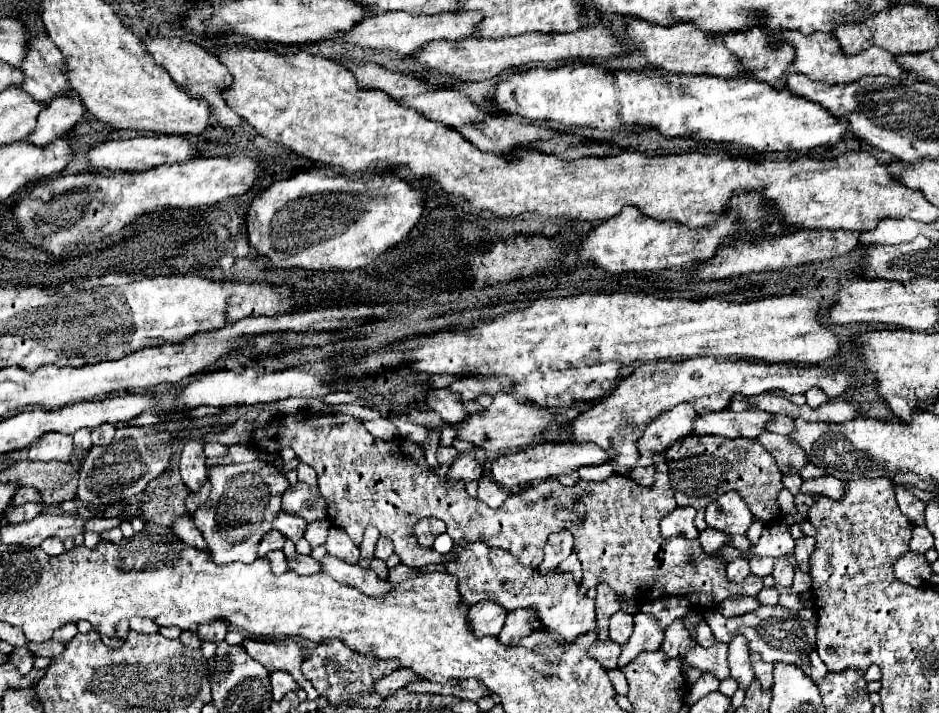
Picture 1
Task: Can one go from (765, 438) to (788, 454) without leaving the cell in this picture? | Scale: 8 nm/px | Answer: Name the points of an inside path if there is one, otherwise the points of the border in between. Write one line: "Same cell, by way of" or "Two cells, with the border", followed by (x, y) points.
Same cell, by way of (786, 451)

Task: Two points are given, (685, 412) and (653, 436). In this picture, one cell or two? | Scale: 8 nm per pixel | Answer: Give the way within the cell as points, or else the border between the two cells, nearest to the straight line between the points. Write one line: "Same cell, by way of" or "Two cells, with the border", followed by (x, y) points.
Same cell, by way of (665, 421)

